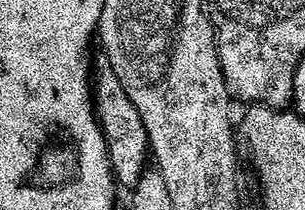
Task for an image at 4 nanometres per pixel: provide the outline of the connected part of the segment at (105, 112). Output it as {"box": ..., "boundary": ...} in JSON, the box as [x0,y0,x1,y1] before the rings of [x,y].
{"box":[92,57,151,189],"boundary":[[[98,57],[92,63],[92,98],[98,128],[106,142],[114,182],[119,188],[133,189],[136,181],[140,181],[143,171],[147,170],[148,160],[151,158],[150,142],[144,129],[144,121],[140,121],[140,113],[136,113],[136,105],[132,105],[128,93],[124,93],[124,85],[120,85],[120,80],[116,78],[116,73],[112,73],[104,57]]]}

